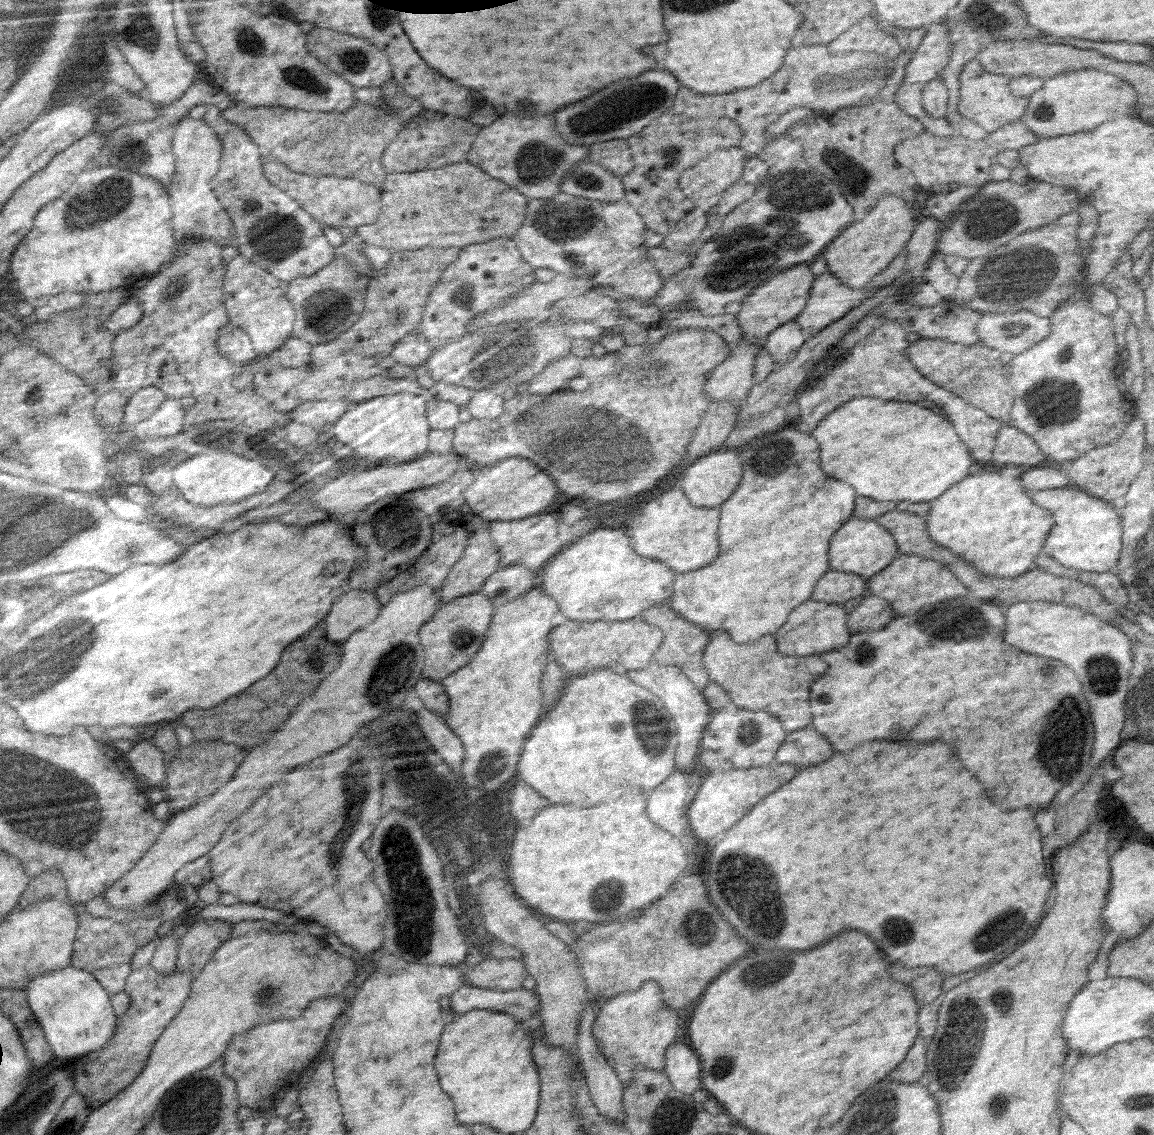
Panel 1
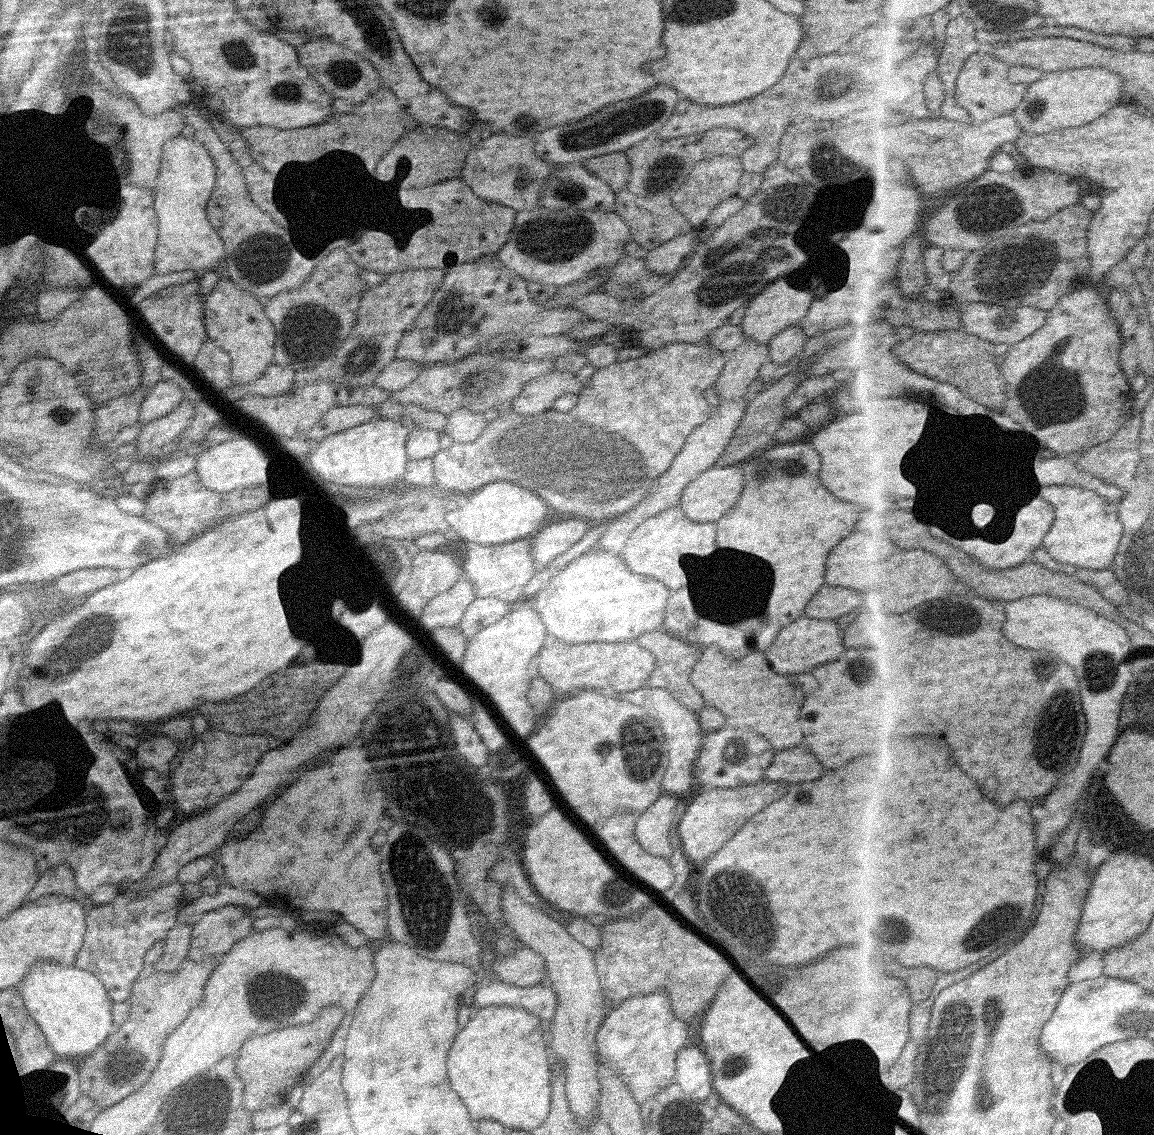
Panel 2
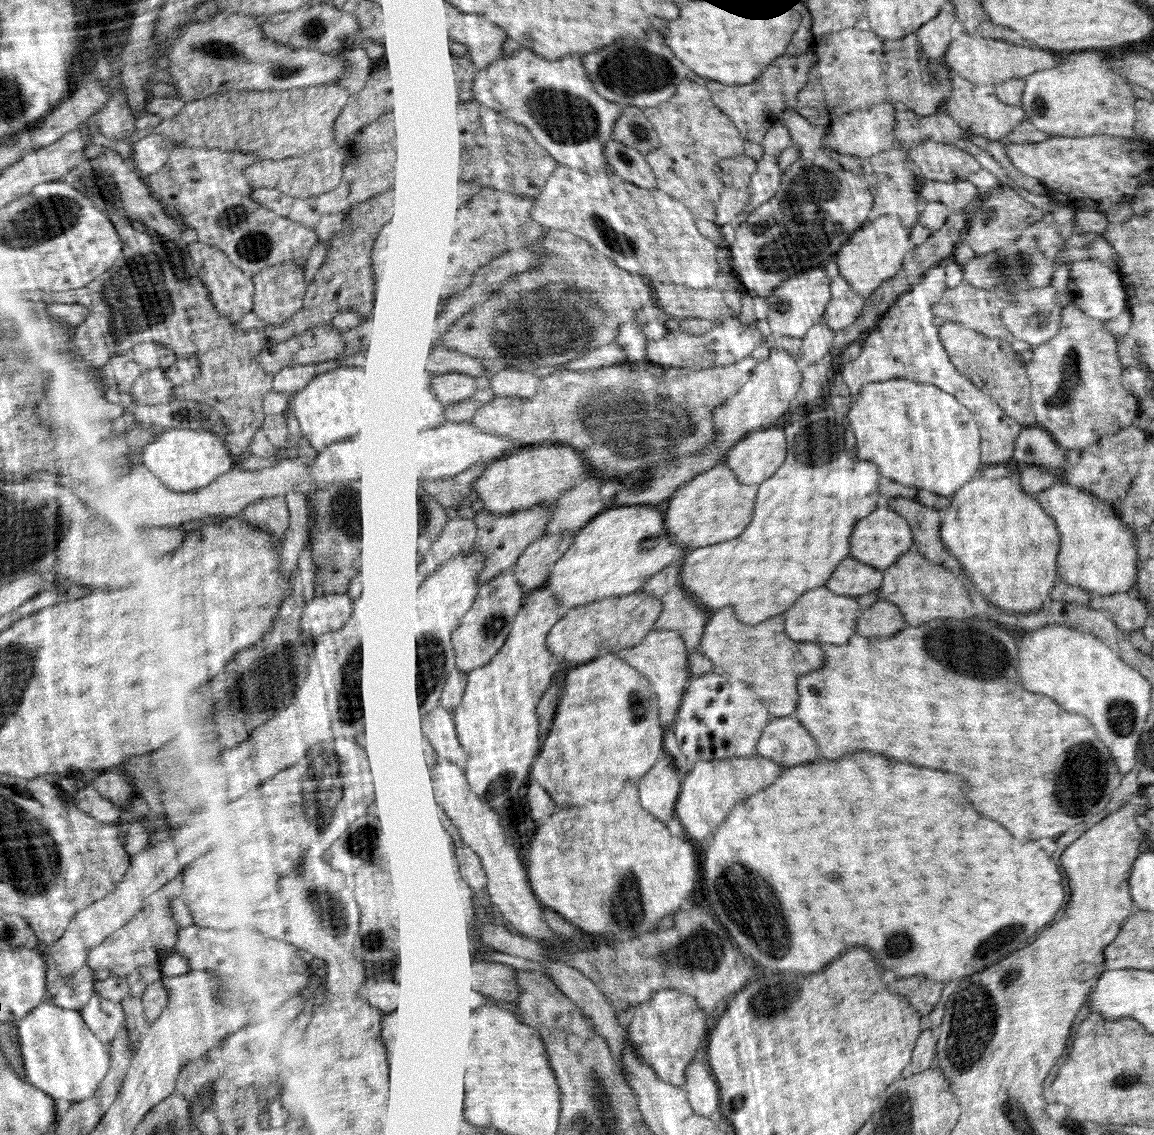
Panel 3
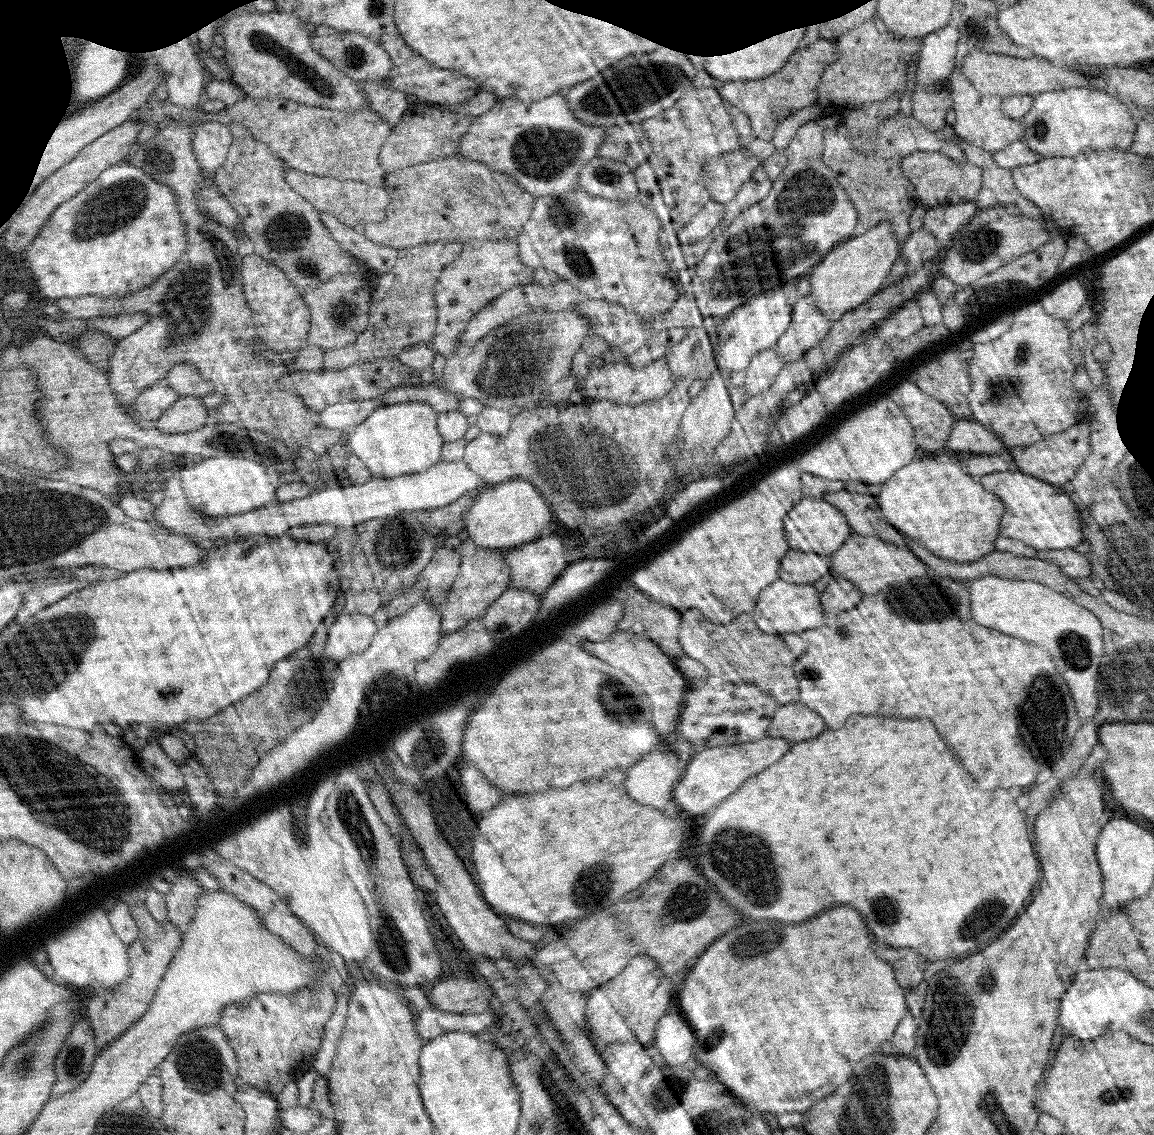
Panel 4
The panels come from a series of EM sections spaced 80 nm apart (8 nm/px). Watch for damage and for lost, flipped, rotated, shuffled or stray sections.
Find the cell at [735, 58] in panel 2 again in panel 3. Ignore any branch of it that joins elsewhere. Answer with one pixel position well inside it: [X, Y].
[733, 22]

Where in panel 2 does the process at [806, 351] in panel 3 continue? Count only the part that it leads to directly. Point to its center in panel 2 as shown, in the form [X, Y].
[787, 345]

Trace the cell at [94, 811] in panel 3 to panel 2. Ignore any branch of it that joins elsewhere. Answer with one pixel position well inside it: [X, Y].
[158, 753]

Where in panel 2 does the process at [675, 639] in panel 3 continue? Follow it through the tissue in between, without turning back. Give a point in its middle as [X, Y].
[680, 725]

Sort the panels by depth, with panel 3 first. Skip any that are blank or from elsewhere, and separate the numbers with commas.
3, 4, 1, 2

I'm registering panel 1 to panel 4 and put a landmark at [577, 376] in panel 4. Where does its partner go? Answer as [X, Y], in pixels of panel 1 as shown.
[577, 366]

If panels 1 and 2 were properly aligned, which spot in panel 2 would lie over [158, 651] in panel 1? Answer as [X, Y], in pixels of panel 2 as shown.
[169, 649]

